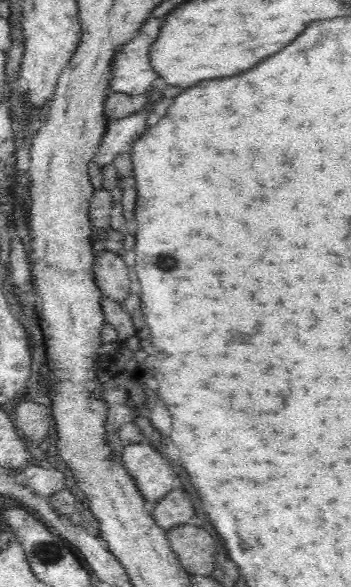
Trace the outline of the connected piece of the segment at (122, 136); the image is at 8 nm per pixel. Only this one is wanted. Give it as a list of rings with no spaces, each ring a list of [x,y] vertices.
[[[140,110],[128,117],[108,120],[102,143],[92,156],[91,161],[98,167],[104,167],[112,164],[116,155],[120,152],[132,149],[135,141],[151,123],[148,115],[150,114]]]

